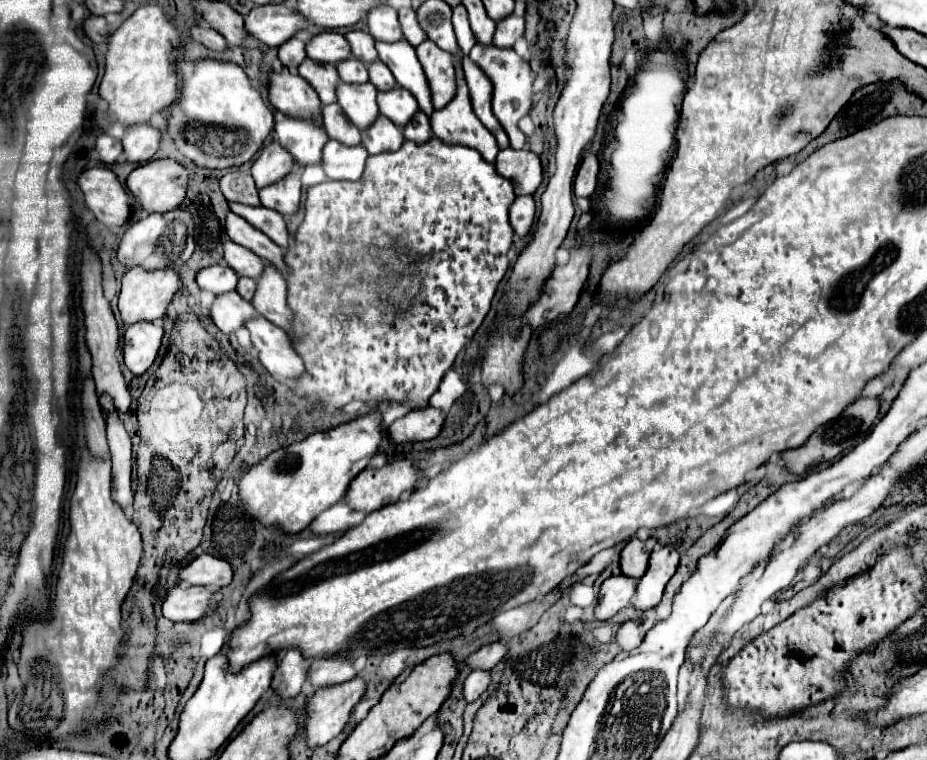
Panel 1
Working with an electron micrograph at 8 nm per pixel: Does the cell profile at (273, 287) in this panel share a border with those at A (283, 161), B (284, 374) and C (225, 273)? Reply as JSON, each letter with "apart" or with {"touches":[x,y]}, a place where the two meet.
{"A":"apart","B":{"touches":[274,323]},"C":"apart"}

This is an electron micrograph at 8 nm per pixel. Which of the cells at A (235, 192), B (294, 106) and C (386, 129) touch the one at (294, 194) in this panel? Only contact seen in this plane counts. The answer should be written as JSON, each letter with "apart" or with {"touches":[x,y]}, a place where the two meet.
{"A":{"touches":[259,197]},"B":"apart","C":"apart"}

